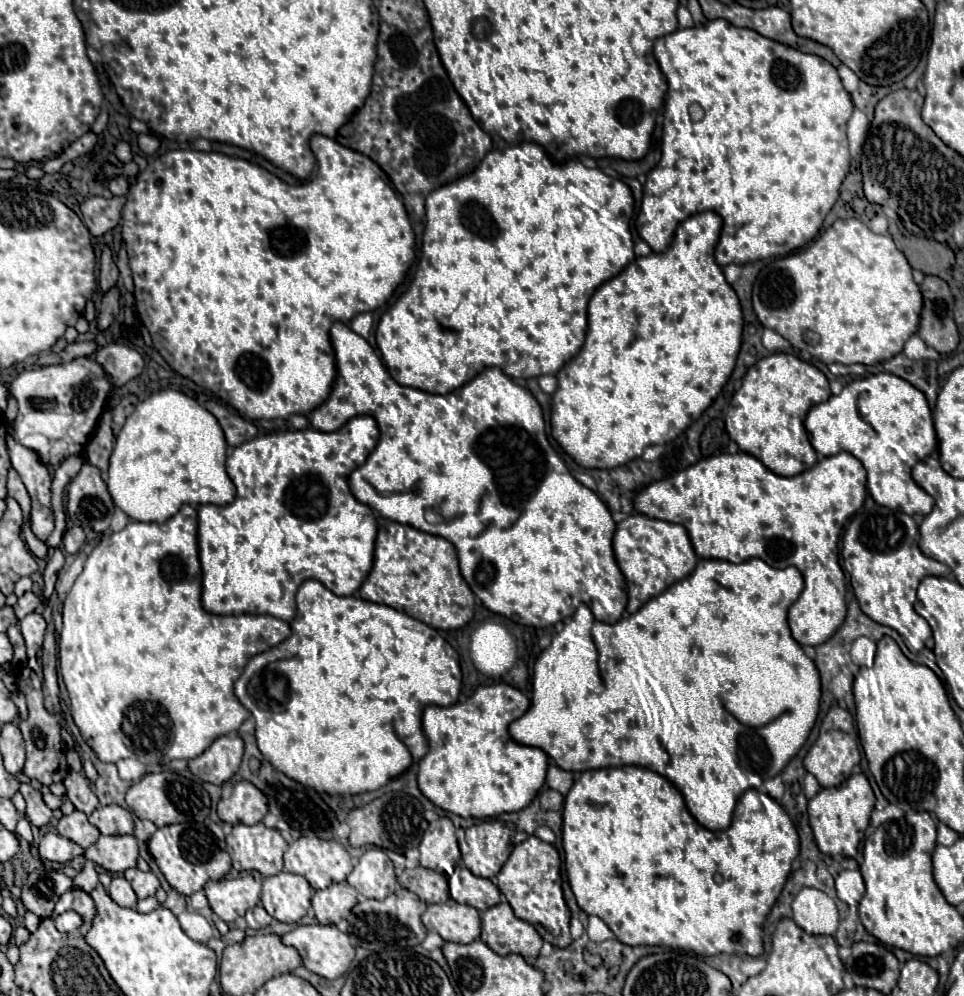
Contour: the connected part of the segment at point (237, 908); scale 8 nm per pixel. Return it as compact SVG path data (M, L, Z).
M242 874L238 878L222 878L222 880L210 880L204 888L210 908L224 920L234 922L238 916L244 916L248 908L254 908L260 902L260 882L254 880L252 874Z

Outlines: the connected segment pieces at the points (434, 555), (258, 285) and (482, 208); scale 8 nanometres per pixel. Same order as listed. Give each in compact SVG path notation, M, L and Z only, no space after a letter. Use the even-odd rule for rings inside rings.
M390 522L378 530L374 566L360 588L364 600L386 604L436 628L462 628L474 616L474 596L460 574L454 546L408 524Z
M312 136L310 146L318 158L318 174L312 182L302 186L290 186L280 178L272 176L268 170L250 164L240 158L230 158L220 152L198 152L198 150L172 150L150 162L136 184L130 186L126 204L122 210L122 238L126 242L126 252L130 258L132 278L134 278L134 298L136 312L146 324L154 348L160 356L184 378L212 390L220 400L230 404L240 416L248 420L276 420L288 418L290 414L308 414L318 408L332 390L336 378L334 348L330 342L330 328L334 322L350 322L362 310L370 312L384 306L393 295L398 284L404 280L412 260L414 260L416 236L410 226L406 208L394 188L386 184L380 176L380 166L364 156L362 152L350 150L332 138Z
M522 142L518 146L506 148L504 152L492 150L484 156L480 166L472 174L466 174L464 178L458 178L456 182L450 182L434 190L426 198L426 230L422 238L422 258L418 264L416 278L412 280L410 290L402 294L398 302L380 318L376 330L376 344L382 352L390 376L404 386L420 388L430 394L450 394L490 366L502 368L512 378L556 374L566 362L570 362L578 354L578 350L584 344L586 306L594 290L606 280L620 274L620 270L624 270L634 260L634 242L630 222L624 216L624 206L634 206L634 198L632 190L622 180L610 178L598 168L586 168L578 160L554 162L548 158L546 150L536 142ZM430 336L436 336L438 342L428 342Z

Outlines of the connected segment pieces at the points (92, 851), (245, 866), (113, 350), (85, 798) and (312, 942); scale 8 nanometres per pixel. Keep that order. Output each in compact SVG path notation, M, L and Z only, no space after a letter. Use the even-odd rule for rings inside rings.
M100 836L84 856L112 874L122 874L128 868L136 868L138 844L134 836Z
M236 824L226 836L226 852L236 870L258 870L262 876L282 872L282 854L288 844L278 830L254 824Z
M108 344L102 346L96 352L96 362L100 362L108 374L108 378L116 384L122 386L134 376L138 376L144 368L142 356L128 348L128 346L118 346L118 344Z
M68 772L68 776L64 778L64 786L66 786L66 796L76 806L76 810L84 814L94 812L94 808L98 806L98 798L88 778L82 772Z
M305 916L294 926L292 932L284 934L282 942L286 946L294 946L300 952L300 956L304 960L304 966L310 972L314 972L314 974L318 974L326 980L336 980L342 974L346 974L348 968L350 968L350 962L354 960L354 946L350 944L348 934L340 932L336 926L322 926L315 918L308 916Z

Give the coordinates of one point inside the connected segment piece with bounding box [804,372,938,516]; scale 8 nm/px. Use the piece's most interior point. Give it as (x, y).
(884, 421)

